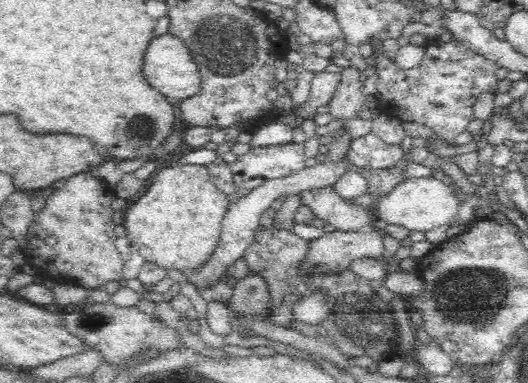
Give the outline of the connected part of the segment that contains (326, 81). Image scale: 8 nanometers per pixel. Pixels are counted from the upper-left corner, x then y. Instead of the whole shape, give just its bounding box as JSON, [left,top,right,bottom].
[294,70,341,119]

